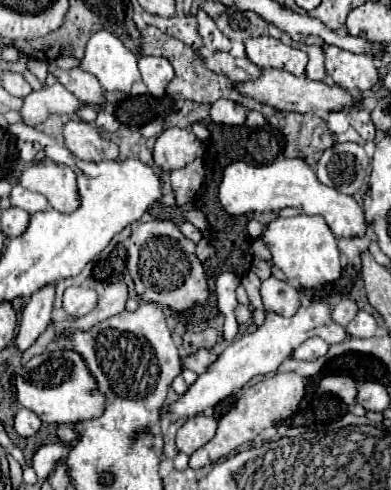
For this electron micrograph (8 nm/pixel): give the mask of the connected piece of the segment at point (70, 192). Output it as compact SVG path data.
M44 159L22 171L20 185L42 193L60 213L72 213L80 205L74 171L68 165L54 163L52 159Z

